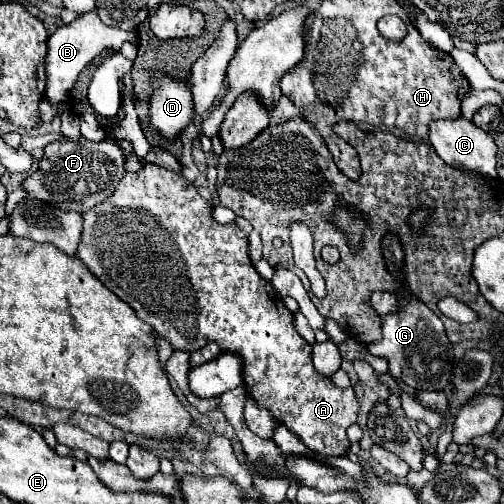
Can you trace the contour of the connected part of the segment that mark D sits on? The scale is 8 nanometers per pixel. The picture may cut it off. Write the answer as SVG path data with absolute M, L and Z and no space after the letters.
M157 75L153 79L149 111L151 127L155 127L163 139L177 137L195 115L191 83Z

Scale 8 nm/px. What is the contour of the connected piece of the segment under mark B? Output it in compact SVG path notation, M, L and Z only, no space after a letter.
M95 11L85 13L77 17L73 23L65 25L63 29L57 29L49 41L47 41L47 57L45 57L45 75L47 75L47 97L51 101L65 101L69 97L71 87L75 85L81 69L89 65L103 49L111 47L119 51L119 47L129 41L137 43L137 31L135 33L123 33L121 29L107 27Z

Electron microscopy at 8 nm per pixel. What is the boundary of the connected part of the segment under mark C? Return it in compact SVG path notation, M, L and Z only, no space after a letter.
M463 117L431 121L429 141L431 141L433 149L437 151L437 155L439 155L447 165L451 165L451 167L455 167L455 169L467 169L467 171L475 171L475 173L481 173L481 175L497 177L497 145L495 145L495 141L493 141L483 129L479 129L473 121L467 121L467 119L463 119Z

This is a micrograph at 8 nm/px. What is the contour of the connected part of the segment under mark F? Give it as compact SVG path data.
M61 137L45 147L45 155L39 161L39 169L23 181L23 189L29 195L45 203L51 203L59 209L85 213L99 201L105 201L115 191L125 173L123 163L125 155L121 147L109 139L95 143L85 137L81 139Z

